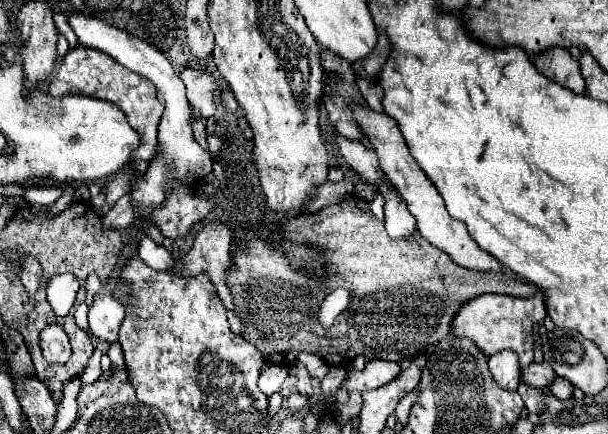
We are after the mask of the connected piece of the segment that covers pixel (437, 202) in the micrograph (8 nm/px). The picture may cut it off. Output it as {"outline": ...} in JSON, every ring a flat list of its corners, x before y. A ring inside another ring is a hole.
{"outline":[[351,105,351,113,357,121,357,125,361,127,361,131,365,133,367,141,371,143,371,147,375,149,377,157,379,157,379,167,381,171,387,175,387,179,393,183,393,187,399,191,399,195,405,199,411,215,417,219,417,229,419,233,437,249,443,249,455,263,459,263,461,267,467,269,475,269,475,271,491,271,497,273,503,269,503,265,491,257,487,251,479,249,479,245,471,239,471,235,467,233,467,227,463,221,453,219,443,203,443,197,439,195,437,187,429,181,429,177,423,173,423,169,417,165,417,161,411,157,407,143,399,131,399,125,395,119,391,119,385,113,377,113,369,107,363,105]]}

